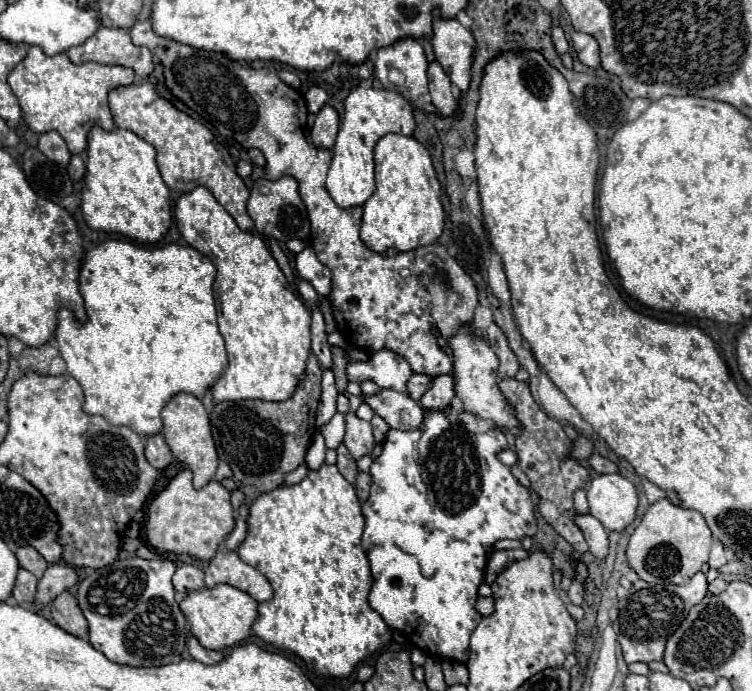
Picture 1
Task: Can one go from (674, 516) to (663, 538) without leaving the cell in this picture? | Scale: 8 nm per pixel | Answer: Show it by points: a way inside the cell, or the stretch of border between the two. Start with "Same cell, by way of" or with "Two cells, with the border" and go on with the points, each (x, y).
Same cell, by way of (667, 526)

